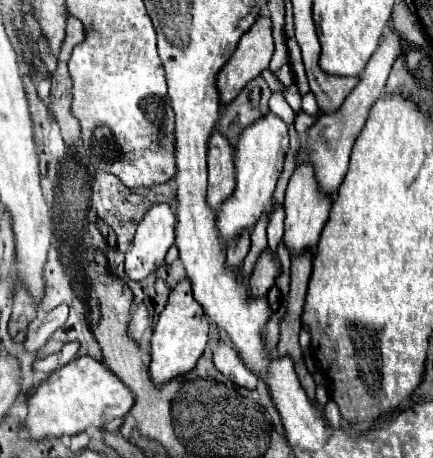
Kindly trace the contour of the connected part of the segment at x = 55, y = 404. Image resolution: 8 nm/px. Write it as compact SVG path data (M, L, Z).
M82 356L72 364L52 372L28 396L28 416L22 422L22 428L28 430L28 438L34 442L46 438L76 436L86 428L100 428L104 420L124 418L132 404L132 392L108 370L106 364L90 356Z

